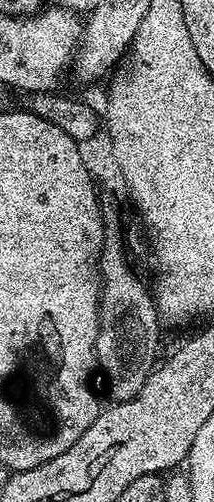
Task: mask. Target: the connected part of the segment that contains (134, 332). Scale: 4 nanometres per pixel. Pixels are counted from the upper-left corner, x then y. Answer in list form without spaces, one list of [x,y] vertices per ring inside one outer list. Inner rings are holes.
[[[113,206],[101,211],[105,226],[100,258],[100,302],[98,304],[97,365],[109,381],[110,399],[131,400],[157,369],[161,354],[161,318],[154,295],[137,279],[125,255],[121,218]]]

